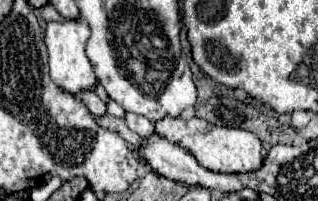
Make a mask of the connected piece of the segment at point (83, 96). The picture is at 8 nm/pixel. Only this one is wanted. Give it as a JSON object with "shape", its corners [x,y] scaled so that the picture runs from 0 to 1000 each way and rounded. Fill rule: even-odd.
{"shape":[[[264,448],[264,458],[252,458],[245,488],[277,527],[283,567],[296,567],[296,577],[321,577],[321,567],[333,567],[333,527],[327,527],[327,507],[321,507],[289,448]]]}

